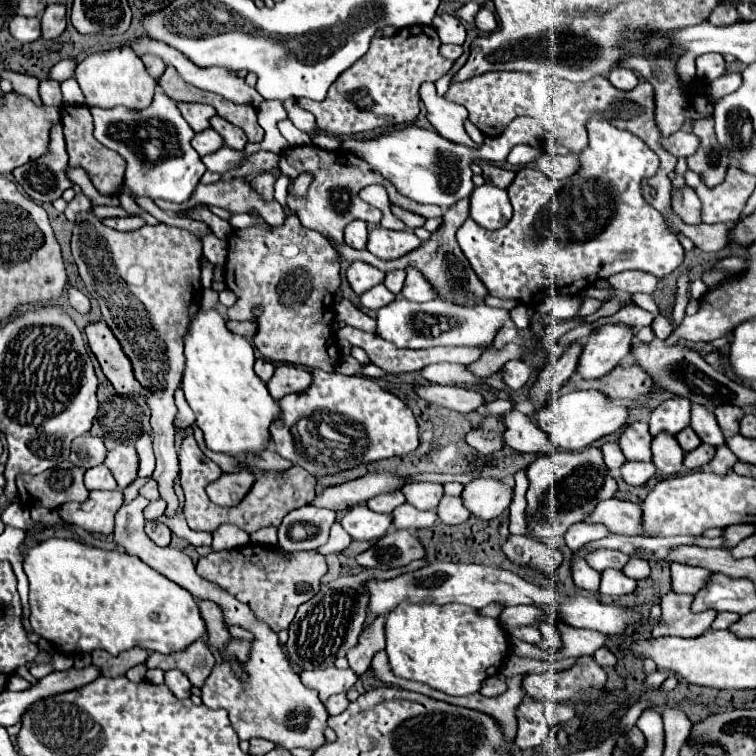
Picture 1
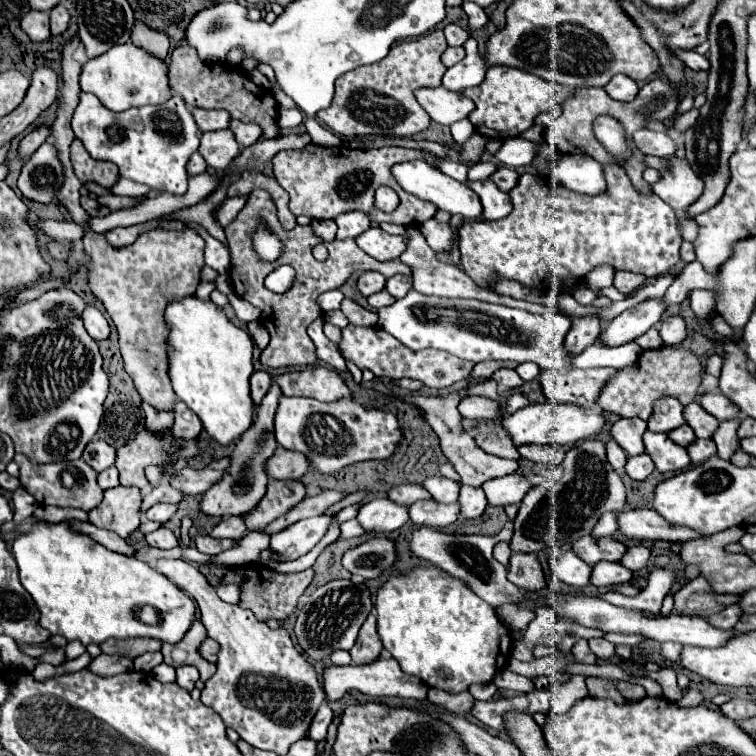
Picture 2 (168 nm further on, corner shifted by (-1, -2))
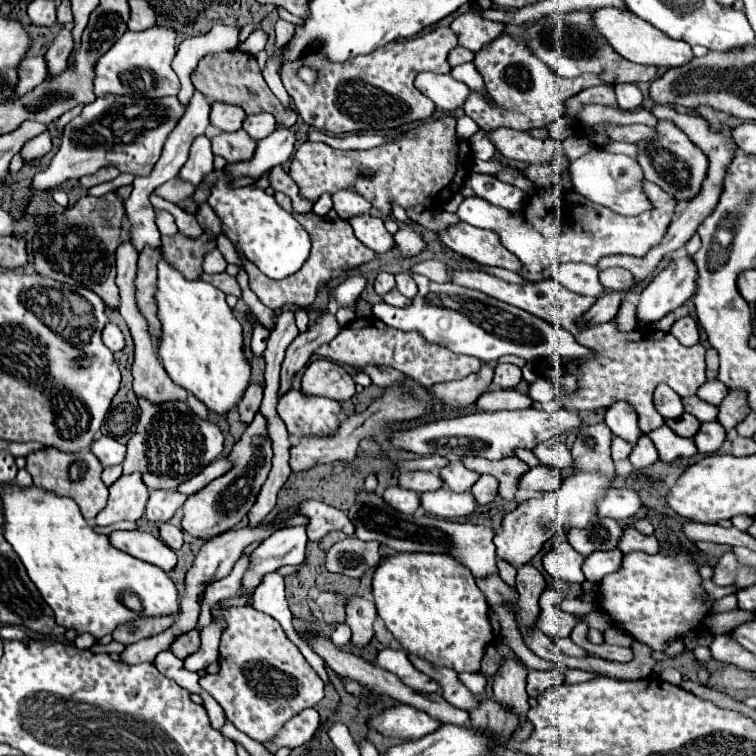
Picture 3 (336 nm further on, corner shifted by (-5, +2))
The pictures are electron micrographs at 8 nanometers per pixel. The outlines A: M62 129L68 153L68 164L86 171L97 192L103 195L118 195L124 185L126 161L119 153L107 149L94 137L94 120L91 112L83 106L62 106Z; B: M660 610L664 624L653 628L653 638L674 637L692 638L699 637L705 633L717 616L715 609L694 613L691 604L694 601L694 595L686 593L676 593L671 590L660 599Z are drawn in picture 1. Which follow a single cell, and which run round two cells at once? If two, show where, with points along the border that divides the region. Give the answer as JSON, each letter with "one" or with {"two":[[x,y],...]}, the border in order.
{"A":"one","B":"one"}

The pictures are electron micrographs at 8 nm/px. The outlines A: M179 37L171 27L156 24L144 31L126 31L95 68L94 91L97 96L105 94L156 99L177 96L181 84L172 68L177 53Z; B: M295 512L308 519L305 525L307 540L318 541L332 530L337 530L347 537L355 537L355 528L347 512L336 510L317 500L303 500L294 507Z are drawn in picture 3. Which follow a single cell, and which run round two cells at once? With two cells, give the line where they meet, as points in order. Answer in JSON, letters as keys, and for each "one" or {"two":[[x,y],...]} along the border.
{"A":"one","B":"one"}

